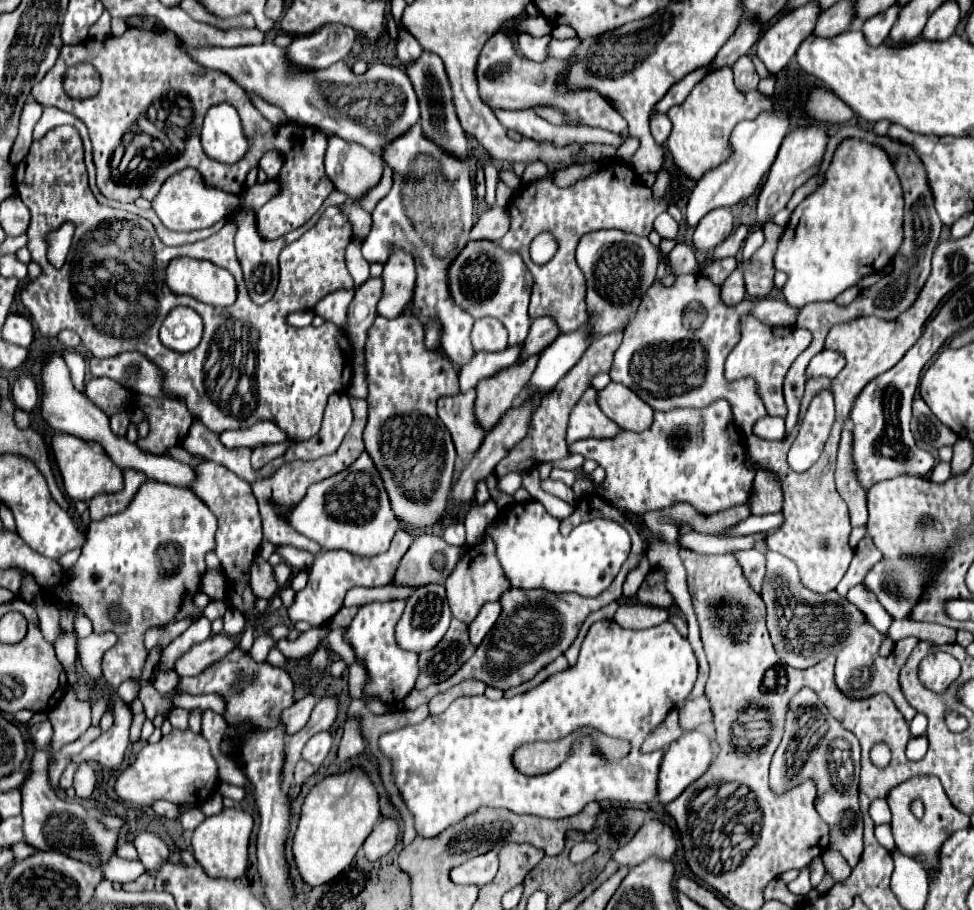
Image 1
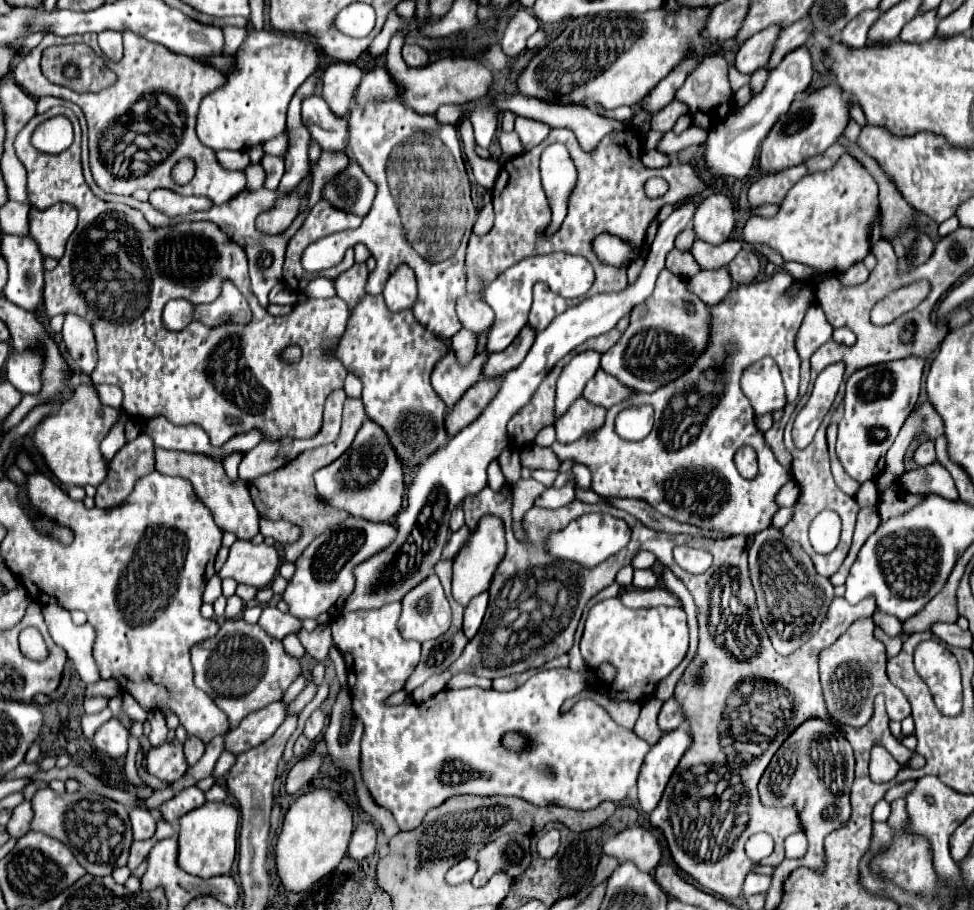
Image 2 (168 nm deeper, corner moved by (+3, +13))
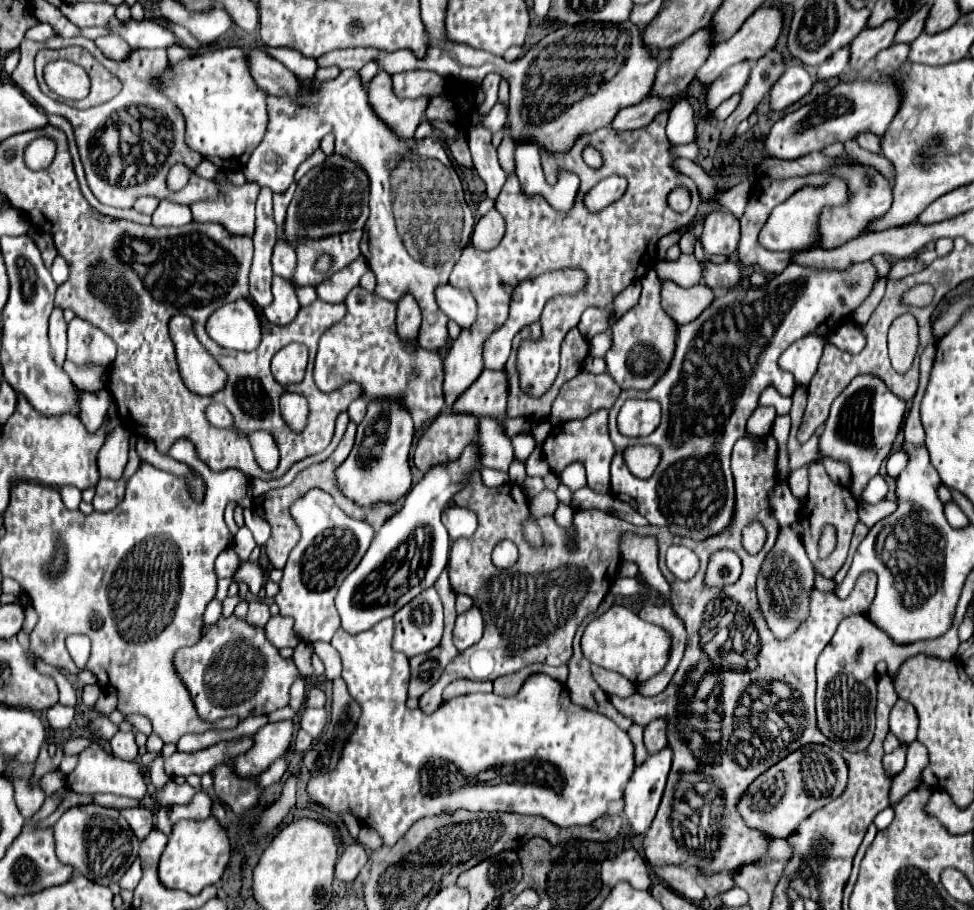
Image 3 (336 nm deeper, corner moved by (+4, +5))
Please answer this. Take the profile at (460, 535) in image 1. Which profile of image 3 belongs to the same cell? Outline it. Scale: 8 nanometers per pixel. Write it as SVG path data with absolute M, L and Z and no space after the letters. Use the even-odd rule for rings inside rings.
M450 506L444 512L444 526L452 542L458 538L468 538L476 530L476 514L460 506Z

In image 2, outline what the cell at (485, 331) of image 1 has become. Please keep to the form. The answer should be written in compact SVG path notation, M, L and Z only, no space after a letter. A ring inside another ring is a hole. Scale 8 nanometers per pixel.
M461 296L461 300L457 300L457 316L463 328L471 330L473 334L487 330L495 320L489 304L485 304L483 300L473 300L469 296Z

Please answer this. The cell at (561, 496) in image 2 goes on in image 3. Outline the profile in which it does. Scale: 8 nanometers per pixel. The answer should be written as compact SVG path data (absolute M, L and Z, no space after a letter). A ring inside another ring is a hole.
M580 462L576 464L570 464L562 474L560 474L560 480L564 486L568 486L572 492L580 490L586 486L586 470Z

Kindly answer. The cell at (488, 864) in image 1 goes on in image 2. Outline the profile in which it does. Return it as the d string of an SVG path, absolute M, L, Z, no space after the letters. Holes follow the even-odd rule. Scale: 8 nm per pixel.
M463 858L461 862L457 862L445 876L447 884L463 884L463 882L469 882L473 878L473 874L477 872L477 864L473 858Z

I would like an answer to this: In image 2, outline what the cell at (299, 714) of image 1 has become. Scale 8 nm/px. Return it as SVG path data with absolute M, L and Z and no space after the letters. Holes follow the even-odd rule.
M281 700L269 704L267 708L261 708L261 712L253 712L253 716L245 716L245 720L237 728L231 728L229 734L225 736L225 750L237 756L257 744L263 744L269 736L273 736L273 732L283 724L285 718L287 718L287 704L283 704Z

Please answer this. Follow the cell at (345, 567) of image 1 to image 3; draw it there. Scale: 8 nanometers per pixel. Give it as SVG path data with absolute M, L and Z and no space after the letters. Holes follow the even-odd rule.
M314 488L290 508L294 520L300 524L302 538L290 552L288 564L284 566L284 578L280 592L274 598L280 606L282 616L294 618L294 632L304 642L324 640L330 642L334 632L340 628L340 616L334 606L344 578L360 564L362 556L370 548L374 528L366 522L346 516L332 500L330 494Z

